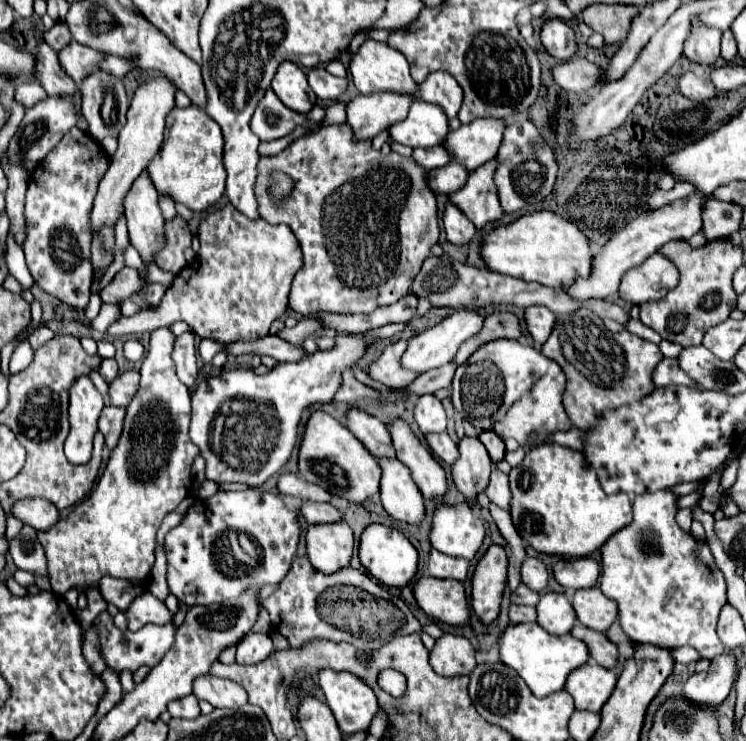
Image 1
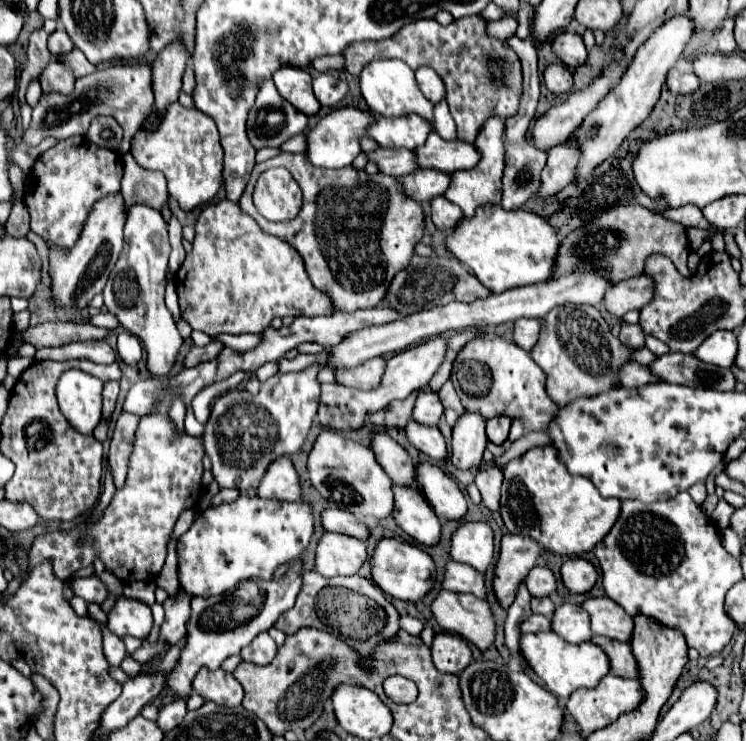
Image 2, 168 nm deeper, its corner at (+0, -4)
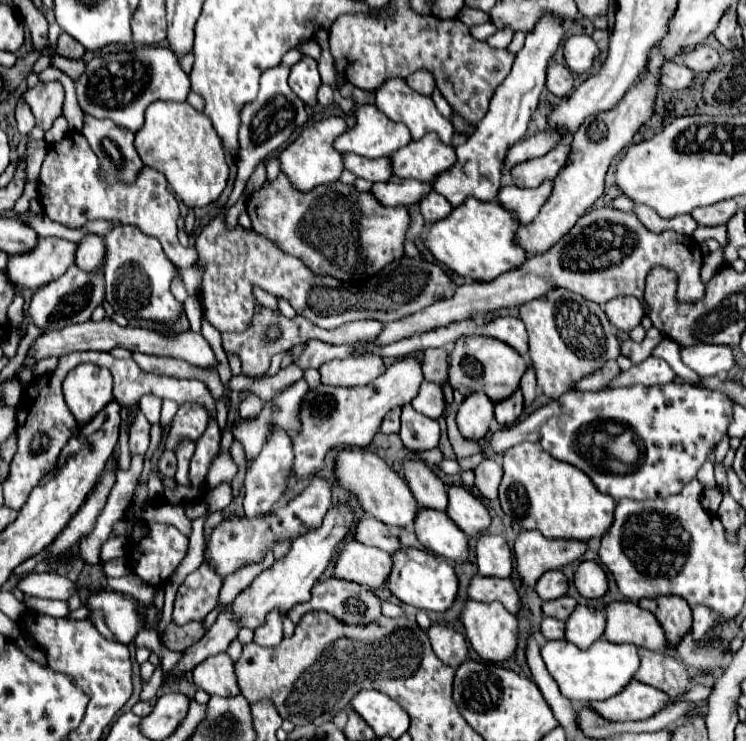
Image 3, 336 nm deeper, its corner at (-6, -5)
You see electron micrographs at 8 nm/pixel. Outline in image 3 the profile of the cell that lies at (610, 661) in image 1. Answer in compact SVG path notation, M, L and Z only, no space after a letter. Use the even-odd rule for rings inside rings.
M641 648L641 670L637 670L635 680L659 688L671 698L677 698L693 682L693 676L683 666L683 662L679 662L671 654L649 652Z

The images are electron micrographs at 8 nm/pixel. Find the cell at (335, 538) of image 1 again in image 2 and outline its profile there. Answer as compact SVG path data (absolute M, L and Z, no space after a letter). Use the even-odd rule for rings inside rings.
M323 533L315 551L315 569L323 577L355 575L365 559L367 547L361 539L339 533Z

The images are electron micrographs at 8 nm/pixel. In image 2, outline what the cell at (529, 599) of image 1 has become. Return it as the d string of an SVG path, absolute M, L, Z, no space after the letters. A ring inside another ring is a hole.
M541 597L541 599L531 599L531 611L533 613L541 613L541 615L549 615L551 617L551 613L555 611L555 605L553 605L553 601L549 599L549 597Z

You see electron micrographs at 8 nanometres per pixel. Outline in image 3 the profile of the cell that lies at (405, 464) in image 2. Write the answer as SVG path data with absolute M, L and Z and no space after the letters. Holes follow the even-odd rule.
M407 460L403 464L403 476L421 508L439 512L447 510L447 488L427 464L423 464L421 460Z

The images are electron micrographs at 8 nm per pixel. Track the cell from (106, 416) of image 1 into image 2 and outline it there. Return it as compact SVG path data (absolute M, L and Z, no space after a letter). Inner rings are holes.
M125 411L119 415L115 423L111 449L109 449L109 465L113 469L113 479L115 479L117 489L119 485L123 485L125 475L127 475L127 461L131 455L131 441L133 441L137 423L139 423L139 417Z

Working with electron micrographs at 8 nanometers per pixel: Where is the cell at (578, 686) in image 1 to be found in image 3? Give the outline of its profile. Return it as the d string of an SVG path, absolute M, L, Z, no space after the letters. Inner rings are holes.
M631 682L625 694L617 694L617 698L609 698L609 702L593 702L605 718L613 718L615 722L623 720L647 720L659 710L663 710L671 698L643 682Z

